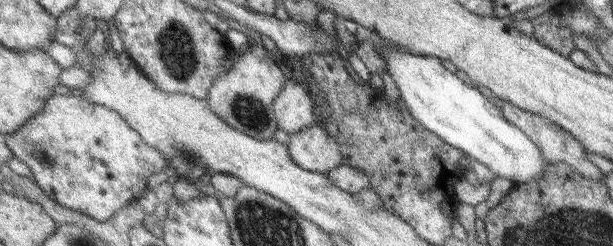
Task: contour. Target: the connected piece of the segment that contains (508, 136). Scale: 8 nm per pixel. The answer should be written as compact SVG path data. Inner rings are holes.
M376 33L370 45L379 49L384 60L384 71L396 84L406 110L412 119L444 143L464 153L469 160L484 165L495 177L506 179L513 186L544 179L545 162L534 142L502 116L494 102L482 96L474 85L467 85L455 74L446 70L438 58L420 56L398 49Z

